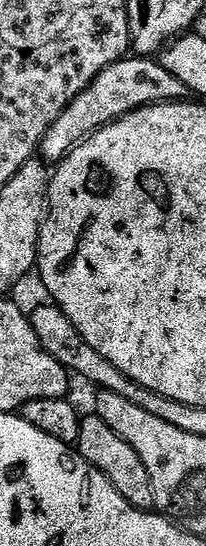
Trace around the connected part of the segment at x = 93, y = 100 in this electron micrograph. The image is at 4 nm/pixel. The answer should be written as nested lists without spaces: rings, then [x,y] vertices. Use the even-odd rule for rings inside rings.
[[[126,56],[122,61],[110,64],[110,68],[106,68],[94,78],[90,88],[78,92],[78,96],[74,96],[74,100],[66,104],[62,116],[58,116],[54,124],[50,124],[50,132],[42,136],[39,157],[45,163],[59,164],[71,150],[78,148],[90,135],[97,134],[101,128],[109,126],[111,122],[116,122],[122,116],[141,110],[144,106],[155,106],[157,102],[179,102],[188,97],[188,89],[184,87],[182,80],[170,76],[170,72],[166,72],[163,61],[152,56]]]

